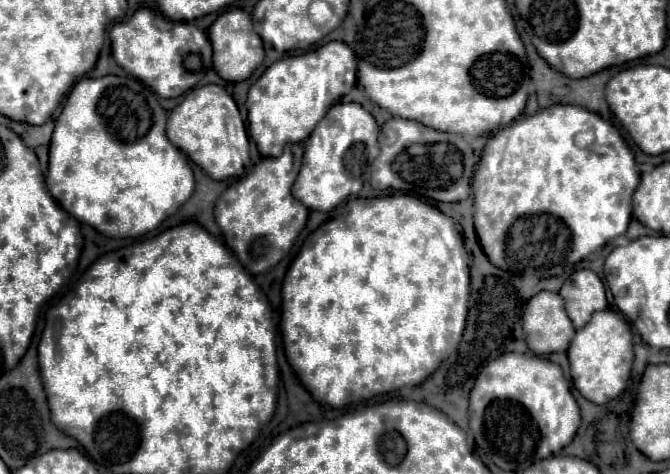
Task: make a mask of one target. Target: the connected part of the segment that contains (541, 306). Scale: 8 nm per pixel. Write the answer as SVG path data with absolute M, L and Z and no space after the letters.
M542 290L536 296L532 296L526 304L524 316L522 316L522 328L524 336L528 336L526 344L534 354L550 354L550 352L564 352L574 336L574 326L564 310L564 300L558 292Z

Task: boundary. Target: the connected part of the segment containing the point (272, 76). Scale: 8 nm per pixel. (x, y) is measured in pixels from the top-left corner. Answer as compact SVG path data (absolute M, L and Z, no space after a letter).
M328 42L312 52L286 56L274 62L272 66L268 66L266 72L250 86L250 92L243 105L247 110L247 120L243 121L249 123L247 133L258 146L262 156L280 156L284 144L304 142L314 130L314 126L320 122L320 118L324 118L328 108L352 90L354 82L356 82L356 58L354 58L354 52L344 42Z

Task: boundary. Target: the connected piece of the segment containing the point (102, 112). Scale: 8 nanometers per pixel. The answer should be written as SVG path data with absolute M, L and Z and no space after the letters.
M134 76L82 78L72 88L72 92L70 92L70 96L68 96L58 120L56 120L56 128L54 128L54 134L52 134L50 164L48 164L48 176L46 176L46 186L48 186L50 194L58 200L58 204L64 210L68 210L68 214L72 214L76 220L96 228L104 236L110 236L110 238L138 238L138 236L144 236L146 232L152 232L162 220L176 214L176 210L192 196L192 190L194 190L194 172L188 164L188 158L186 158L184 152L180 152L176 146L172 146L172 142L168 142L164 126L166 126L166 110L158 104L156 94L148 86L144 86L138 78L134 78Z

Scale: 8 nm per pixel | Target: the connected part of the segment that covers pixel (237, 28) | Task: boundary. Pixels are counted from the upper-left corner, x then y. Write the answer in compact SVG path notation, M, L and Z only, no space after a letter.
M232 8L222 12L216 22L208 30L210 44L214 48L214 70L220 74L220 78L228 82L240 82L252 76L254 68L258 68L264 60L264 48L258 40L258 44L252 44L254 30L252 30L252 20L250 14L246 14L240 8Z

